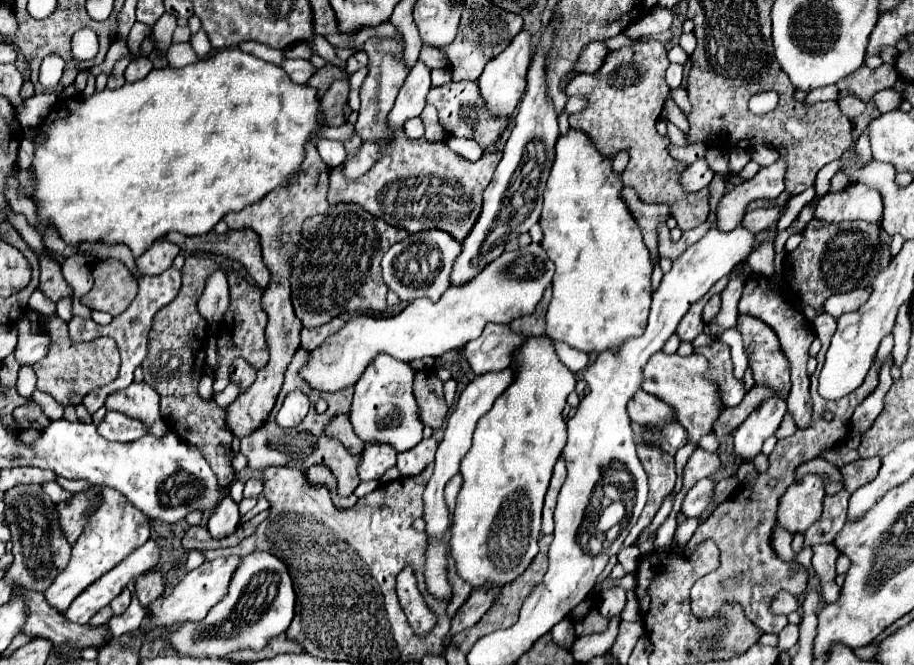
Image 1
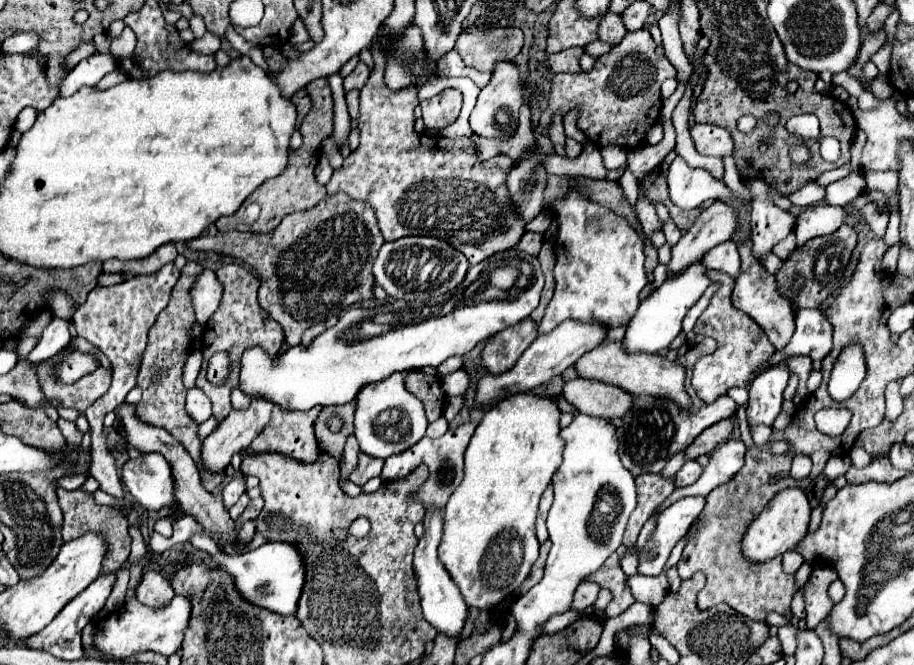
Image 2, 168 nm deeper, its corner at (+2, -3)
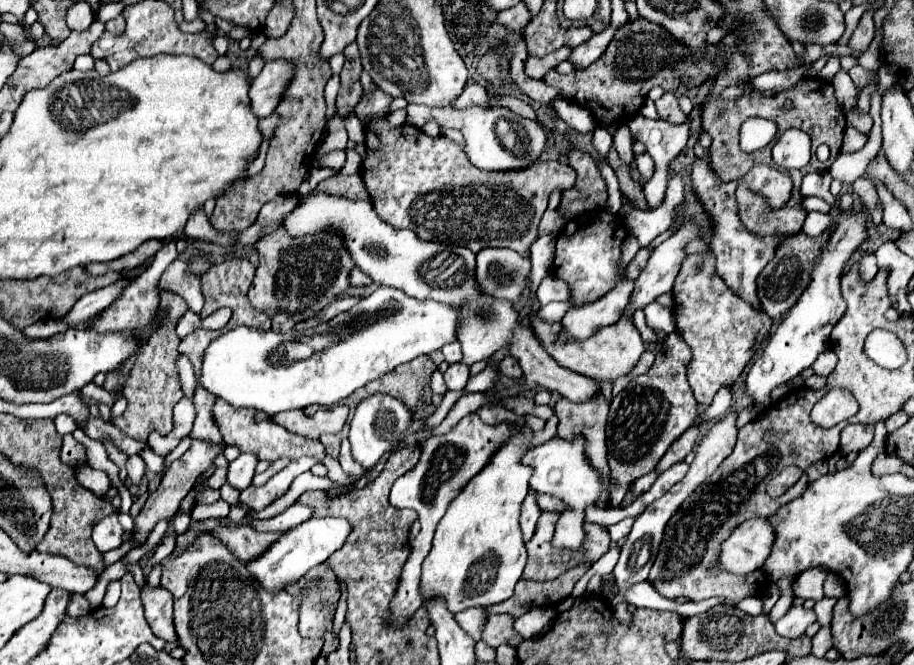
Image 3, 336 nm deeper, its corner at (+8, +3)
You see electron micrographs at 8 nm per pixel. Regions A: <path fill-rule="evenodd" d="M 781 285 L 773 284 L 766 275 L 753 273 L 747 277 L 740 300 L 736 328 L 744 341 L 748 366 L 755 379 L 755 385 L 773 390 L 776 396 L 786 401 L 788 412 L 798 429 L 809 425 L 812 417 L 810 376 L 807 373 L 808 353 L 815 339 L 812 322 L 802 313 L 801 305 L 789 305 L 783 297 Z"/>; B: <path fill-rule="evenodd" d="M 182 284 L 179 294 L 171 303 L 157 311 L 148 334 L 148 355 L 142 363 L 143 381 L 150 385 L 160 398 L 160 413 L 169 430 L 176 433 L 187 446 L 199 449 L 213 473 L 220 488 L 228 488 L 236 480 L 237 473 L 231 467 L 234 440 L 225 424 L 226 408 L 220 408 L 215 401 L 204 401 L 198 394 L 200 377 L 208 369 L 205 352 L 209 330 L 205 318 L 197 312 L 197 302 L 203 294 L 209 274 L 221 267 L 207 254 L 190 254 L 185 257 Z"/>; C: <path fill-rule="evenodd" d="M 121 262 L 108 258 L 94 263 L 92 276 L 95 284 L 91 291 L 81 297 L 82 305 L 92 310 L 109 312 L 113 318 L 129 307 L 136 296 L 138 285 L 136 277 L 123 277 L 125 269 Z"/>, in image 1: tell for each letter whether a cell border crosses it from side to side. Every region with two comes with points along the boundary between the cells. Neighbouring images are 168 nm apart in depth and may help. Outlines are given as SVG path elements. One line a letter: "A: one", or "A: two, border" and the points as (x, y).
A: two, border (740, 314), (756, 316), (776, 336), (789, 368), (791, 386), (786, 400)
B: one
C: one

